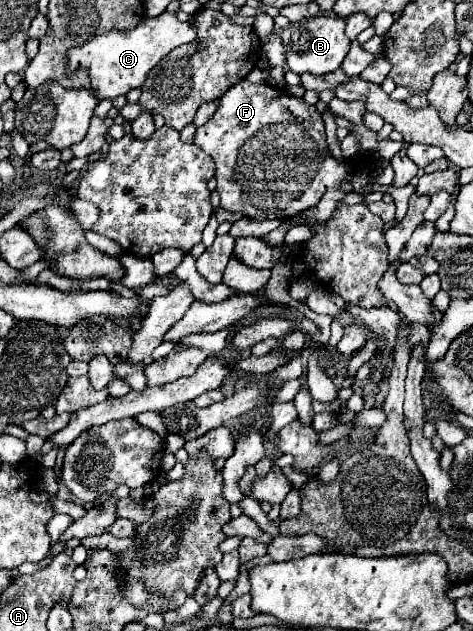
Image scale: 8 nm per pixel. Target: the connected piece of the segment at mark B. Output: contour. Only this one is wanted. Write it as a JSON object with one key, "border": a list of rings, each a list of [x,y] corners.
{"border":[[[314,16],[302,22],[294,22],[280,32],[286,64],[296,74],[328,74],[340,68],[342,60],[350,52],[350,40],[344,34],[344,20],[338,16]]]}

